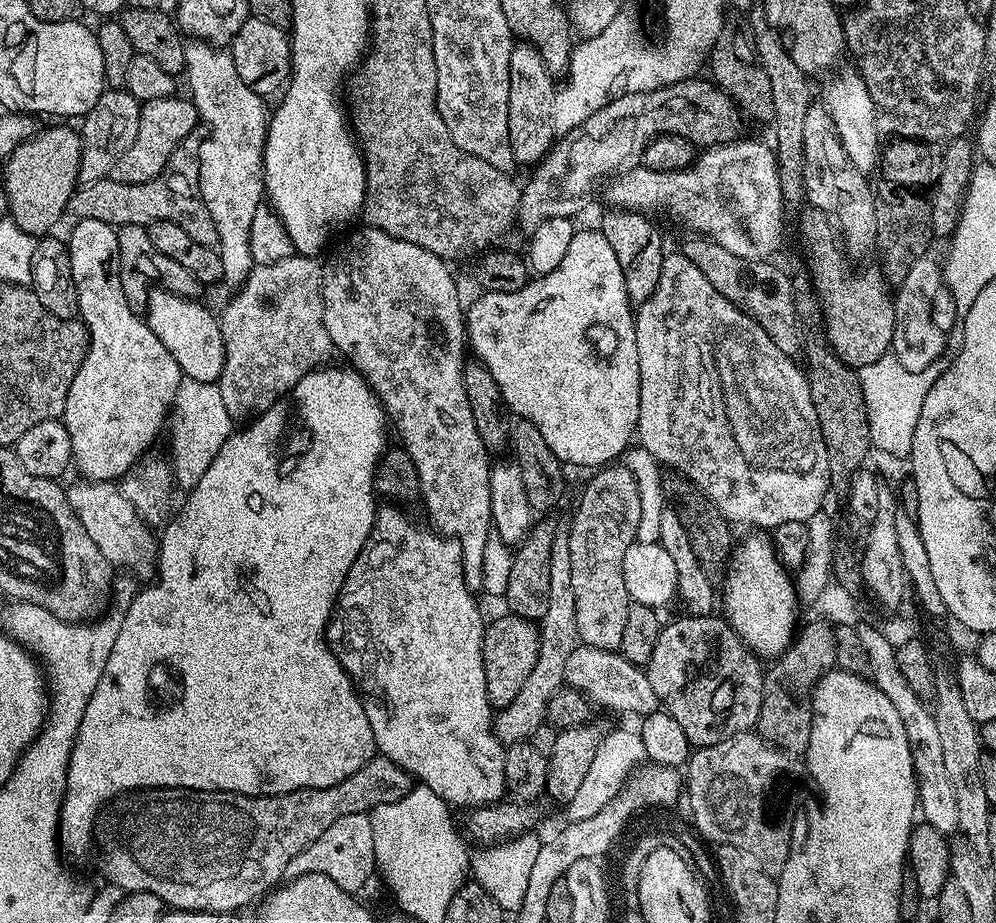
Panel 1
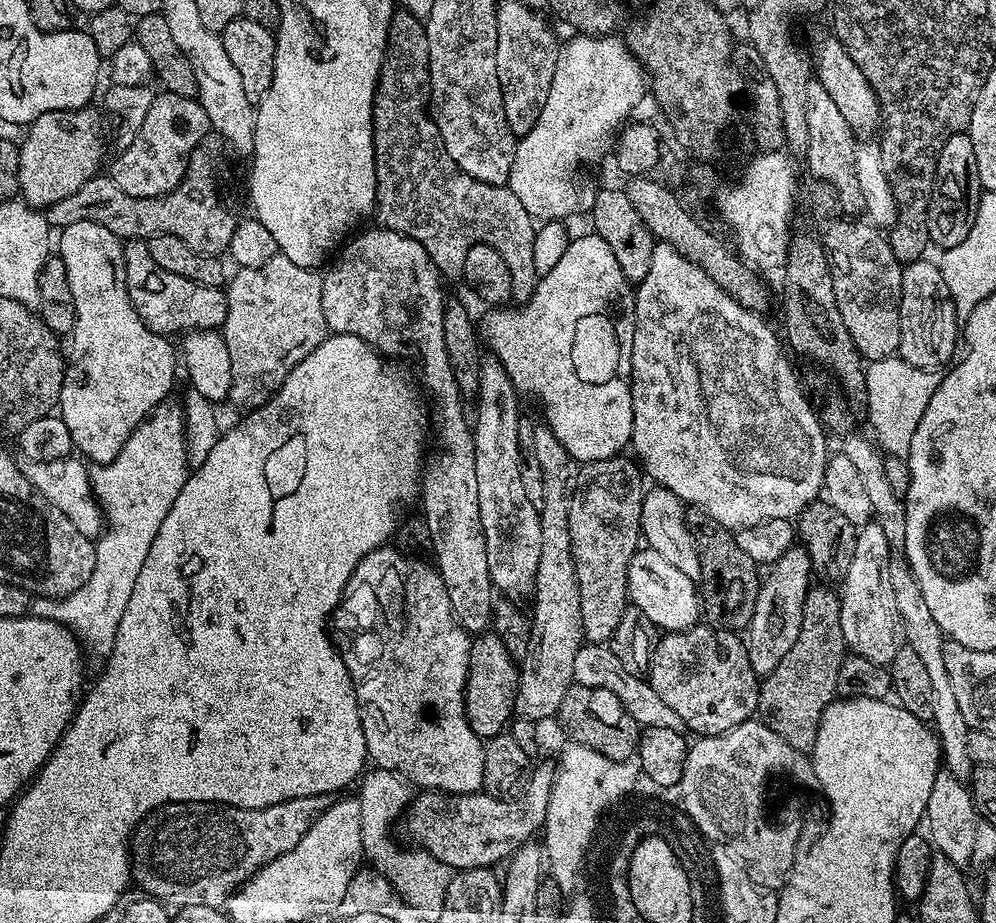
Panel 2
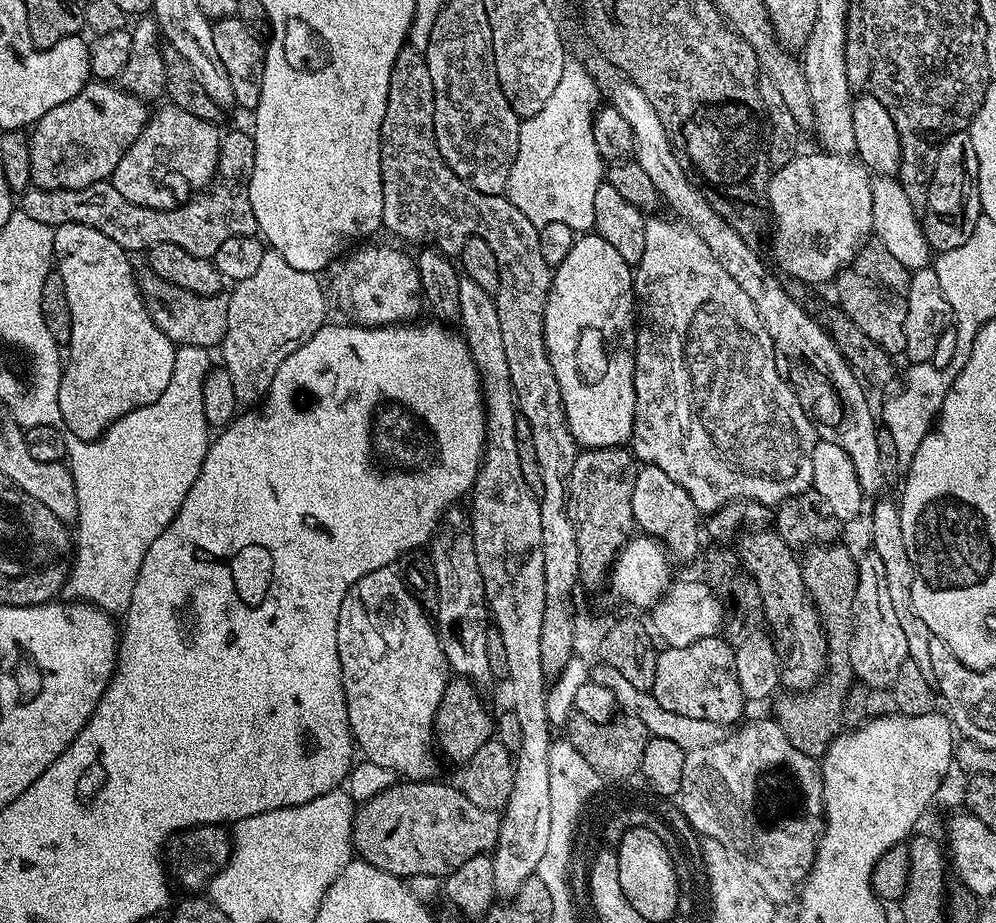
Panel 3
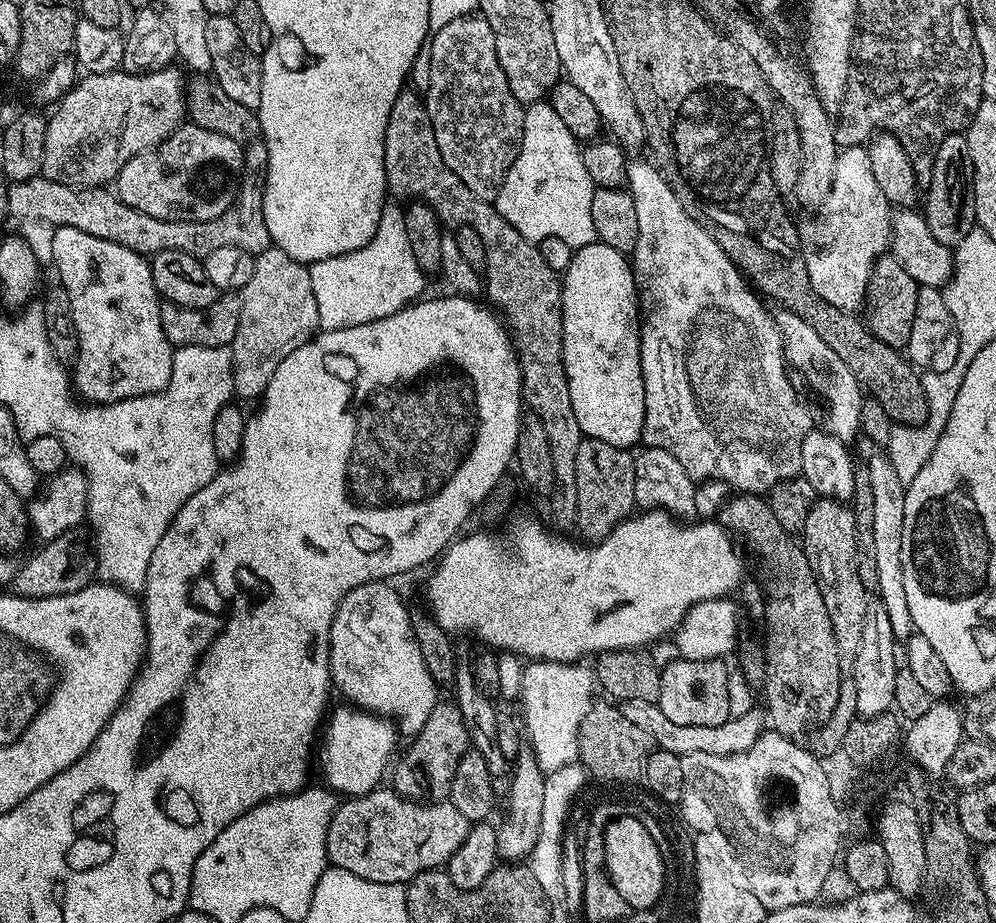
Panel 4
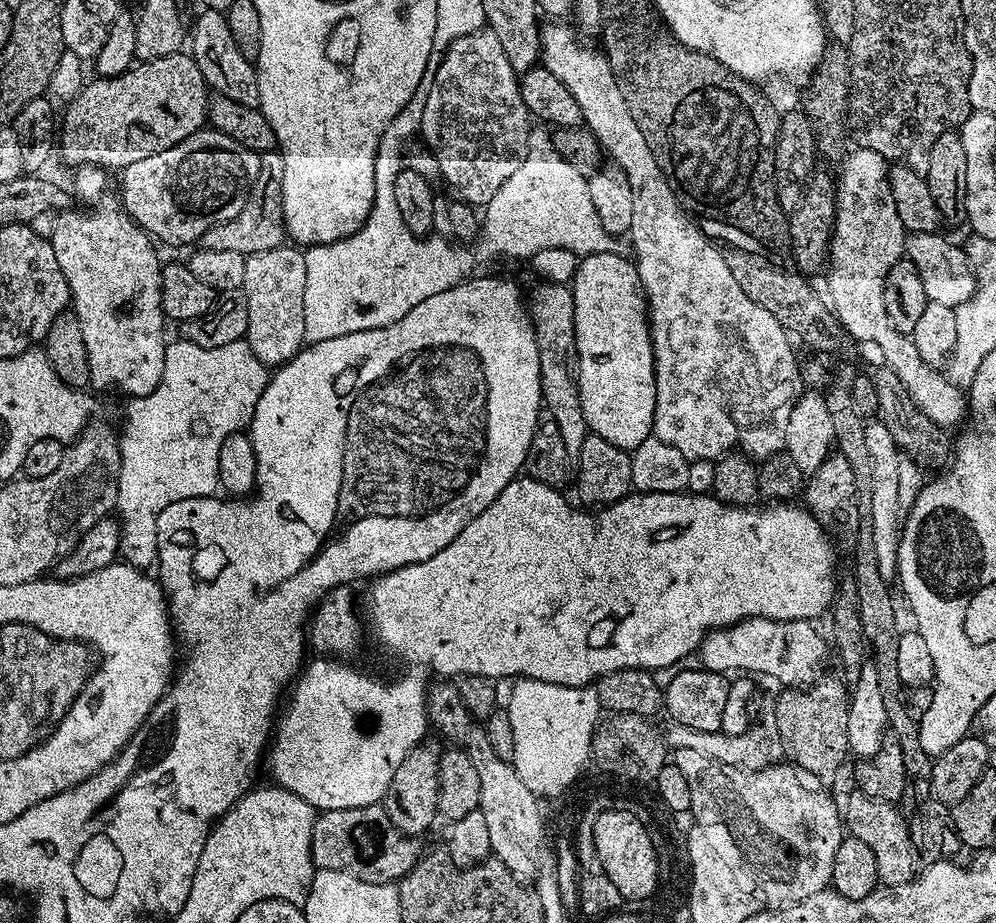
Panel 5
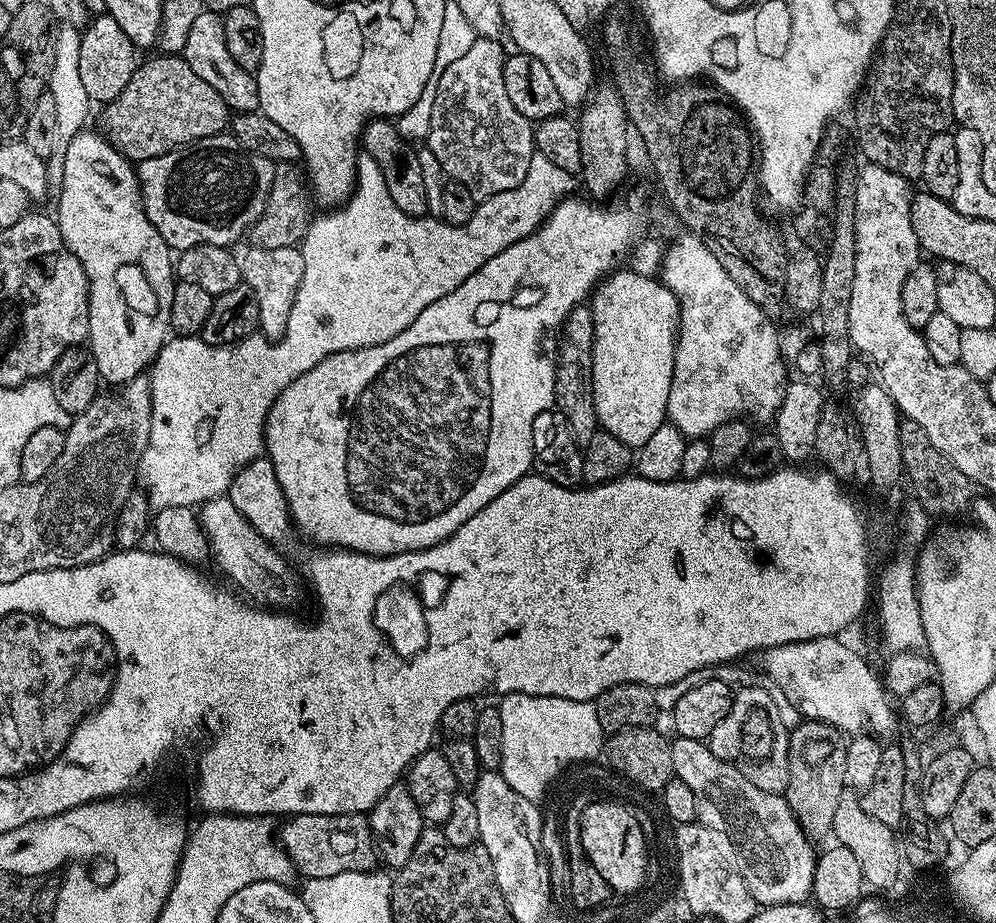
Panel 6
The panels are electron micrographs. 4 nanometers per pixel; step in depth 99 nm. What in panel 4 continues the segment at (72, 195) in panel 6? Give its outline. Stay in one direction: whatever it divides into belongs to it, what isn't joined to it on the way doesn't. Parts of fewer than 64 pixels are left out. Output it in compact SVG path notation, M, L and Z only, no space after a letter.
M58 228L56 230L51 263L53 265L56 264L56 272L60 275L60 280L58 280L59 287L64 288L70 298L74 326L78 330L78 354L74 361L74 367L70 372L70 379L74 385L75 395L81 401L89 404L113 404L114 402L122 402L130 398L149 396L155 392L161 392L166 386L166 382L170 382L174 346L168 341L166 334L162 330L162 318L160 317L160 305L162 301L154 286L151 263L141 253L134 250L126 250L126 246L118 246L118 242L110 242L106 238L94 238L94 234L82 234L82 230L74 230L73 228Z

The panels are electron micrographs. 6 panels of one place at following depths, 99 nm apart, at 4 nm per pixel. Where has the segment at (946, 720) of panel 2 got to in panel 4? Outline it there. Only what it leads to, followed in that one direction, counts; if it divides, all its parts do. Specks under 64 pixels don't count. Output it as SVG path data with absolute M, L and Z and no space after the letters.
M887 454L872 456L866 460L870 472L871 492L874 494L874 539L876 565L878 566L878 603L890 616L897 641L907 641L914 629L910 618L910 606L906 606L906 582L902 570L902 522L906 510L907 487L894 471Z

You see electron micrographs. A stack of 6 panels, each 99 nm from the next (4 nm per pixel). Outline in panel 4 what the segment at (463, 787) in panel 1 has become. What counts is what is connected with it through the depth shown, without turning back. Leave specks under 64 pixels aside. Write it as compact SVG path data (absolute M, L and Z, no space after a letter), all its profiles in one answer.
M377 582L363 584L344 595L344 601L332 619L330 630L330 670L335 691L345 696L349 705L363 711L372 712L375 716L394 718L399 735L411 738L426 726L430 710L438 703L438 685L426 668L418 642L412 633L412 617L409 605L400 601L400 596L391 588L391 583Z

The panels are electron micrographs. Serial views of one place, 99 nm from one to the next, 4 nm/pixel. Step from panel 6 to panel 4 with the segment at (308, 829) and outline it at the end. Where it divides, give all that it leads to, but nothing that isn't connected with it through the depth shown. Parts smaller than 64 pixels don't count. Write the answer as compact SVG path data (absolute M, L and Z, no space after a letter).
M377 786L365 796L345 799L333 814L326 834L329 865L350 870L358 874L358 878L366 878L370 882L403 885L407 885L419 872L443 869L466 840L470 821L458 810L458 806L450 802L424 803L408 800L388 786Z

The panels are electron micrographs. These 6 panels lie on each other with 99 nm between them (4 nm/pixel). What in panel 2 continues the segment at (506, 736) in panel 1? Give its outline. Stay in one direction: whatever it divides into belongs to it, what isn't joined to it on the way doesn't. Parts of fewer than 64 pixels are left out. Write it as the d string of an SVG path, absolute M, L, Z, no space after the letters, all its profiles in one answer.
M540 422L536 424L534 430L534 458L538 458L538 470L542 470L542 502L539 507L541 530L542 530L542 552L538 559L538 568L534 585L534 597L536 601L532 604L532 612L530 611L531 632L526 637L528 643L528 653L524 656L524 664L519 665L520 682L516 685L516 706L514 709L517 717L525 720L535 720L543 722L547 716L552 716L563 709L563 699L566 698L566 690L570 690L573 686L572 675L574 674L574 657L577 656L580 645L584 640L584 627L582 626L582 606L580 605L580 595L578 594L578 578L574 574L574 554L570 546L570 502L574 502L574 490L578 486L578 478L580 477L581 465L566 450L566 446L562 446L562 442L558 442L558 438L554 438L554 434L549 430L548 425Z

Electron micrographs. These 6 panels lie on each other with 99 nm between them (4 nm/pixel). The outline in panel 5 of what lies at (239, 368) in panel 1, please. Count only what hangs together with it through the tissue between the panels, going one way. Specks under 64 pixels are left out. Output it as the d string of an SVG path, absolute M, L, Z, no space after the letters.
M281 246L246 256L246 278L242 289L250 310L247 341L250 350L265 366L279 366L294 358L305 347L304 295L306 262L299 247Z

